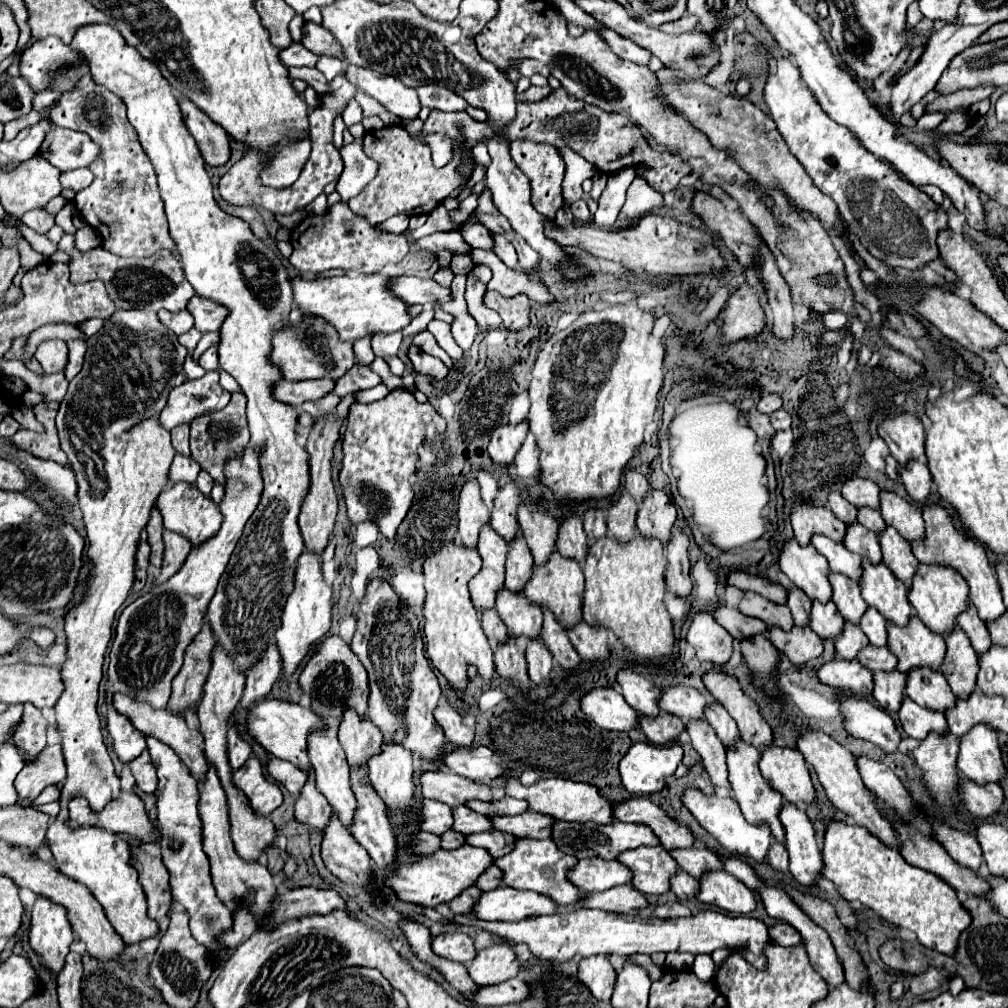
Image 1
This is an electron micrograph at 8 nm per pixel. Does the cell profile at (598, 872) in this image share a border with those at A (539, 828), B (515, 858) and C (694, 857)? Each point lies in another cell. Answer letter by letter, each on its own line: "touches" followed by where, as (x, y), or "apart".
A: apart
B: touches (571, 880)
C: apart

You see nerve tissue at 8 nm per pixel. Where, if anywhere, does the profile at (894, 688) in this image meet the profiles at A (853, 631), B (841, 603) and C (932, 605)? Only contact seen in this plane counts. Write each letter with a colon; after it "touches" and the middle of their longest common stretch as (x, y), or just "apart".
A: apart
B: apart
C: apart

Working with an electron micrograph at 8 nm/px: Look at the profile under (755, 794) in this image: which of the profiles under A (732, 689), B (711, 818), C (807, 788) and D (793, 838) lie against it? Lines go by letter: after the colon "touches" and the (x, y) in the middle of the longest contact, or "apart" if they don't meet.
A: touches (750, 745)
B: touches (748, 821)
C: touches (767, 782)
D: touches (781, 823)

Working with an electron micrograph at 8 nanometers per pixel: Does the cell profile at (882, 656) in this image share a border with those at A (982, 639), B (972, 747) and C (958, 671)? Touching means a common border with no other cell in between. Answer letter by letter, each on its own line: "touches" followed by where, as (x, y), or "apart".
A: apart
B: apart
C: apart

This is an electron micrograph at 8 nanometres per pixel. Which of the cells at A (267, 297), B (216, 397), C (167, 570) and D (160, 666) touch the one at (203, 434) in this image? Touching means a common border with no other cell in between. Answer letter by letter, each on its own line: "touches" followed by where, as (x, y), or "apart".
A: touches (246, 416)
B: touches (213, 411)
C: apart
D: touches (232, 460)

